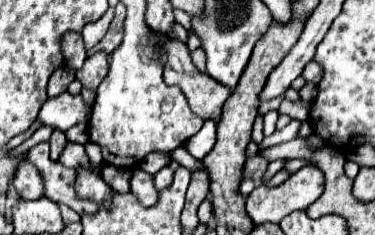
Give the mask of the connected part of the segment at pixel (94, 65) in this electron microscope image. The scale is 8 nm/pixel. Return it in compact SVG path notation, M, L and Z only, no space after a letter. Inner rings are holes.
M95 53L93 57L85 59L83 67L77 71L77 79L81 81L83 87L95 91L103 81L103 77L107 75L107 69L109 69L109 57L105 53Z

